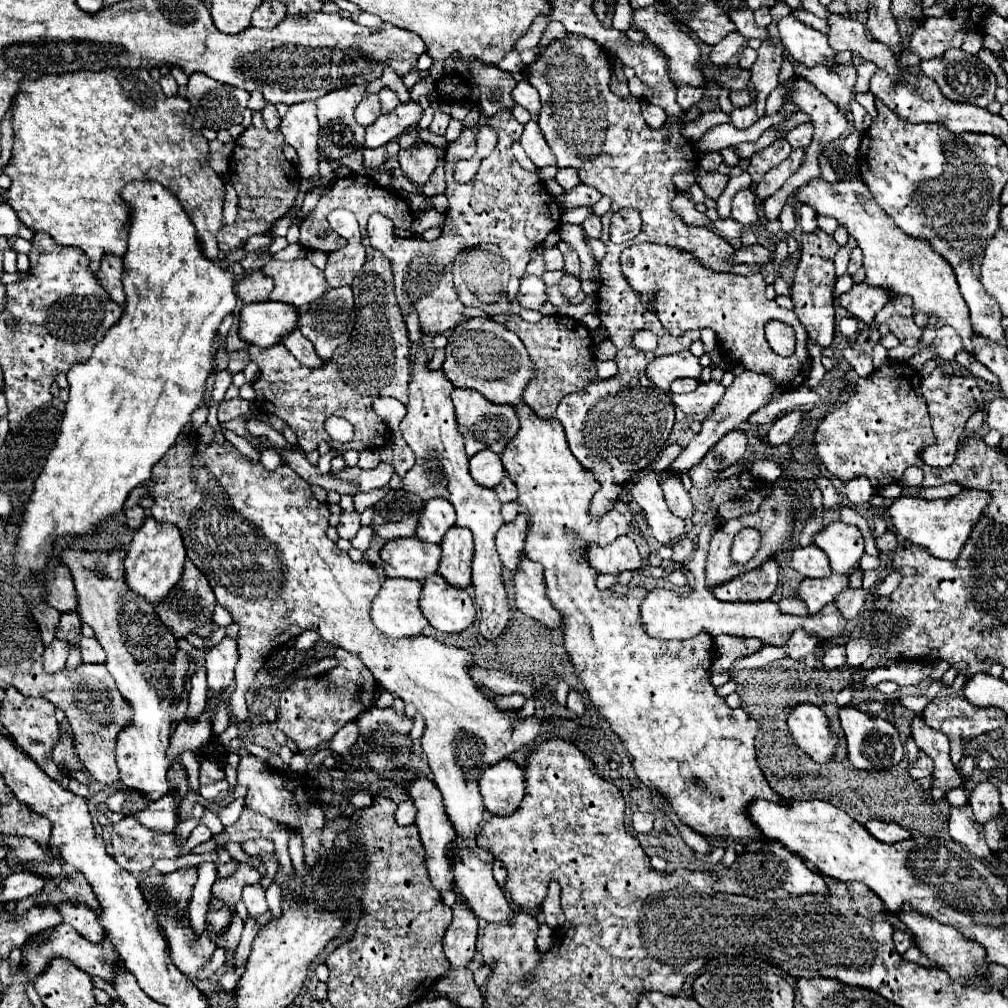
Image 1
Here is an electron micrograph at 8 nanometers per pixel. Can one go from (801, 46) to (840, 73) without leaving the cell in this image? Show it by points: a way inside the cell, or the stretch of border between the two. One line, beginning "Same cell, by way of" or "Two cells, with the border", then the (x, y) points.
Two cells, with the border (783, 48), (788, 50), (788, 53), (798, 62), (798, 65), (803, 65), (807, 68), (813, 68), (813, 66), (818, 65), (831, 67), (836, 63)

